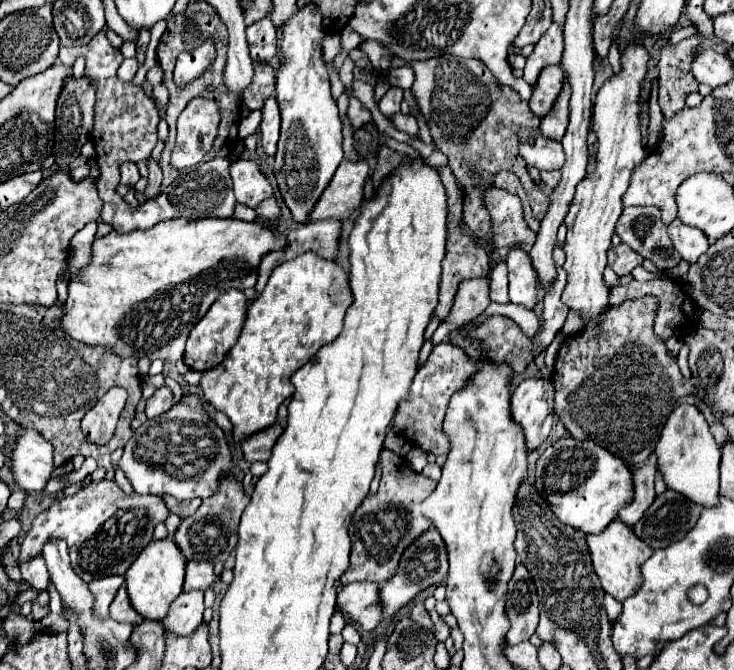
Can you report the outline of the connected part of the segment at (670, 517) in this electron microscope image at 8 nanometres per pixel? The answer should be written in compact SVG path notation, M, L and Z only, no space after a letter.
M675 491L657 495L653 505L645 511L643 519L635 523L635 535L653 549L665 549L667 545L683 539L697 523L701 507Z

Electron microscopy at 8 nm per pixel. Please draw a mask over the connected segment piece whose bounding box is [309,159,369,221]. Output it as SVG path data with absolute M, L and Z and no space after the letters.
M343 159L335 177L331 179L321 199L317 201L313 213L309 215L309 219L311 221L329 219L329 217L339 221L349 219L363 201L363 187L367 175L369 175L369 165L365 159L355 163Z

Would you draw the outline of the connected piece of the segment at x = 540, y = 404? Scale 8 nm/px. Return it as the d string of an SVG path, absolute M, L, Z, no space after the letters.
M525 379L511 395L511 417L521 425L527 451L535 451L553 423L553 387L549 379Z

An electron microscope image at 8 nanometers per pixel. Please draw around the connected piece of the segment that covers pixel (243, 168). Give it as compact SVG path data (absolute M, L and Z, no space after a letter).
M247 159L233 161L229 165L229 175L233 179L233 191L237 203L255 209L263 199L267 199L273 193L269 181L259 171L255 161L247 161Z

